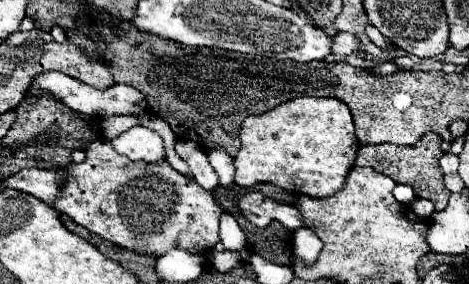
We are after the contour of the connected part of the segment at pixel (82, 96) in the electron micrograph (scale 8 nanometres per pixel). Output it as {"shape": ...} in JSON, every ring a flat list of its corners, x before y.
{"shape":[[45,73,45,75,39,75,39,79,35,79,35,83,31,85,29,93,25,95,25,101,29,99,31,93,35,91,45,91,45,93,51,93,55,95,59,101,63,101,67,107,79,111,79,113,87,113,87,115,143,115,147,105,143,103,143,97,139,95,139,91,131,91,131,87,109,87,109,89,95,89,91,85,85,85,69,75,63,75,63,73]]}

